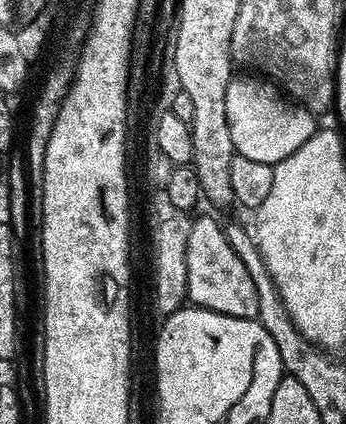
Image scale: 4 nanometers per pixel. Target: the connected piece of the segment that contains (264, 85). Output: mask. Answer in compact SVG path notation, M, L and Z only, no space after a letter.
M237 73L227 85L227 129L231 129L233 149L236 154L251 157L251 161L274 164L291 157L291 153L295 153L295 149L299 149L303 141L307 141L318 131L317 119L318 116L314 112L296 101L290 101L279 90L276 82L264 77L258 77L253 73Z

